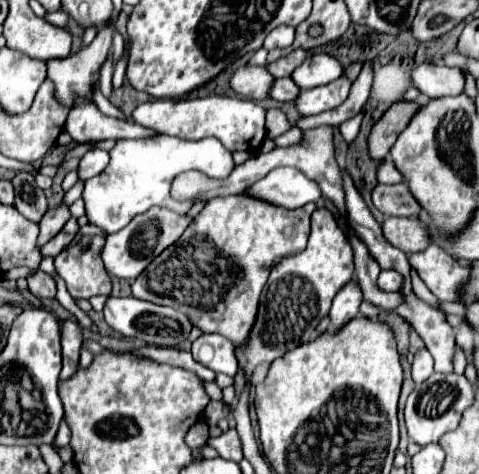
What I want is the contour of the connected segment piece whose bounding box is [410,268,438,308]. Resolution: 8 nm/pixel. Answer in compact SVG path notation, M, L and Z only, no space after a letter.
M411 268L411 278L412 278L412 288L415 295L429 303L431 306L438 308L438 299L431 293L430 290L428 290L425 283L421 280L421 278L418 276L417 272Z

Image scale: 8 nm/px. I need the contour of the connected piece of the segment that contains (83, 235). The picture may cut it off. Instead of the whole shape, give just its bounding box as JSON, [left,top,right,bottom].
[55,225,111,299]

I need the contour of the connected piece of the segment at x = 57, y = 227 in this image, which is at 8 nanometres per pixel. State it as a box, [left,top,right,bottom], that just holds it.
[37,205,71,247]

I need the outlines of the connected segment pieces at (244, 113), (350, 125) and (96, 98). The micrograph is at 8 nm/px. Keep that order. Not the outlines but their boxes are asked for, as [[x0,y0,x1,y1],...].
[[133,95,265,153],[341,113,361,143],[93,82,126,120]]

